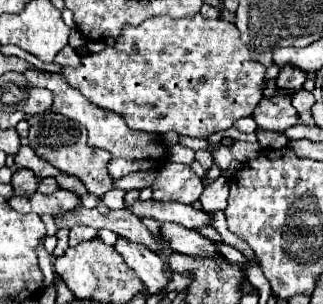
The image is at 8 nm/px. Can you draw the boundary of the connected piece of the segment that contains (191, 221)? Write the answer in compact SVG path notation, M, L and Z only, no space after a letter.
M148 200L148 202L136 202L130 208L130 212L138 216L152 216L160 222L174 222L190 230L200 230L212 224L210 214L202 210L194 210L192 206L184 206L184 204L154 204L154 200Z

